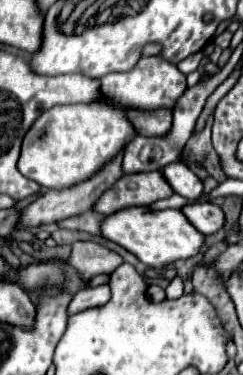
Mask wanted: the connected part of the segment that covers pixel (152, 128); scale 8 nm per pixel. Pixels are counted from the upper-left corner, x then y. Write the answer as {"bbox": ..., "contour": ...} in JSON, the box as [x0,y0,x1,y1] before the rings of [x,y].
{"bbox":[126,109,172,137],"contour":[[[128,109],[126,115],[128,115],[136,135],[164,137],[172,129],[172,111],[170,109],[154,109],[154,111]]]}

